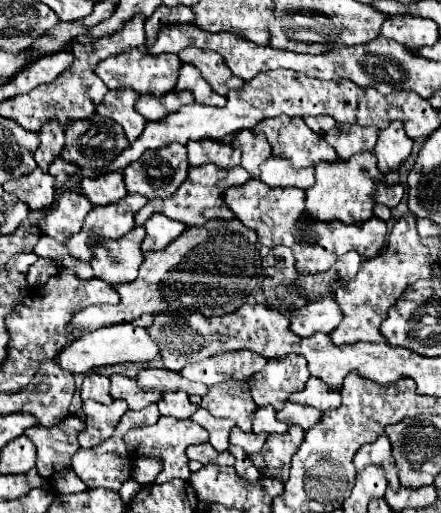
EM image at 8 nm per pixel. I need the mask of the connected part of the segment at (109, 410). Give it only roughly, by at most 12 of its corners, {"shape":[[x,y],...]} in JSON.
{"shape":[[122,399],[110,405],[84,401],[86,431],[82,447],[96,447],[112,437],[128,411]]}

